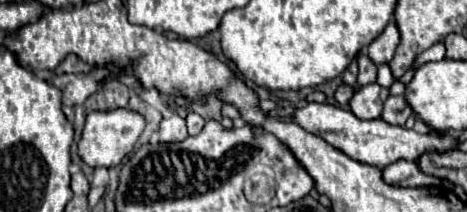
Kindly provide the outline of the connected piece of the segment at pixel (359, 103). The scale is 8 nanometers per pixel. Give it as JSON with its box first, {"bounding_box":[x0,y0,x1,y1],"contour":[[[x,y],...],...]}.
{"bounding_box":[349,84,383,120],"contour":[[[379,84],[361,86],[353,94],[353,98],[349,102],[349,108],[361,120],[379,118],[381,116],[381,110],[383,110],[383,88]]]}

